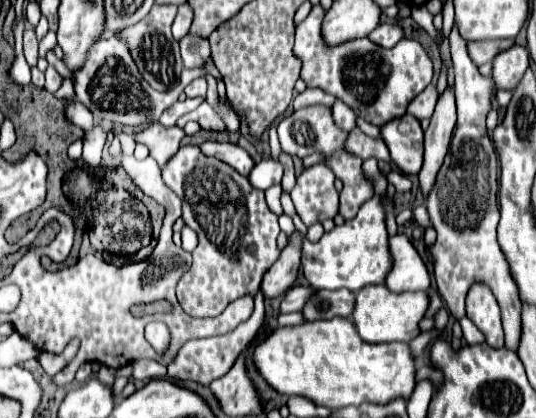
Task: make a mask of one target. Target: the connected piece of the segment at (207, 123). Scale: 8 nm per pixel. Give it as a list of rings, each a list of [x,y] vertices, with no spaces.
[[[203,103],[199,109],[195,109],[195,111],[187,113],[187,115],[183,115],[183,117],[177,121],[177,125],[183,128],[187,121],[199,123],[201,129],[205,129],[205,131],[227,131],[227,125],[225,125],[223,119],[209,107],[209,103]]]

